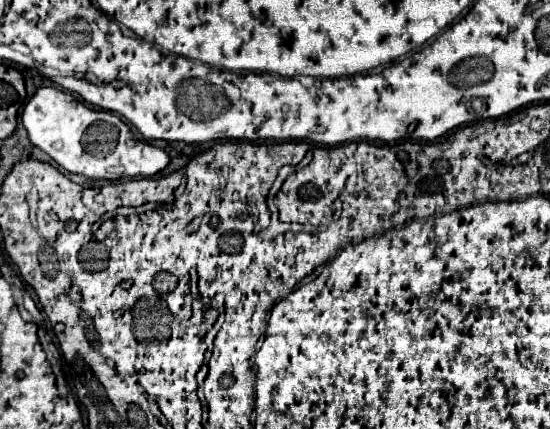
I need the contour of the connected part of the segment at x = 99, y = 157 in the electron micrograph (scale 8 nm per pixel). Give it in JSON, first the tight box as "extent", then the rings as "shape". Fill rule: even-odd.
{"extent":[22,87,170,181],"shape":[[[40,87],[30,97],[22,111],[22,123],[32,145],[48,153],[66,171],[86,175],[88,179],[116,181],[120,177],[152,177],[170,161],[164,149],[136,139],[116,113],[92,109],[72,93],[56,87]]]}

